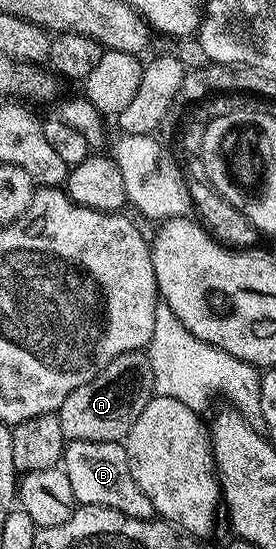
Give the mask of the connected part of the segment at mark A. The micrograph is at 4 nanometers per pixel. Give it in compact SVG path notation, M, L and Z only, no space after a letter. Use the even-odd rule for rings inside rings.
M143 350L117 354L117 358L113 358L113 362L105 366L105 370L85 382L85 386L77 386L77 390L73 390L73 394L69 394L65 402L61 402L57 415L64 441L114 444L126 441L133 422L137 422L137 414L145 410L154 392L150 355Z

